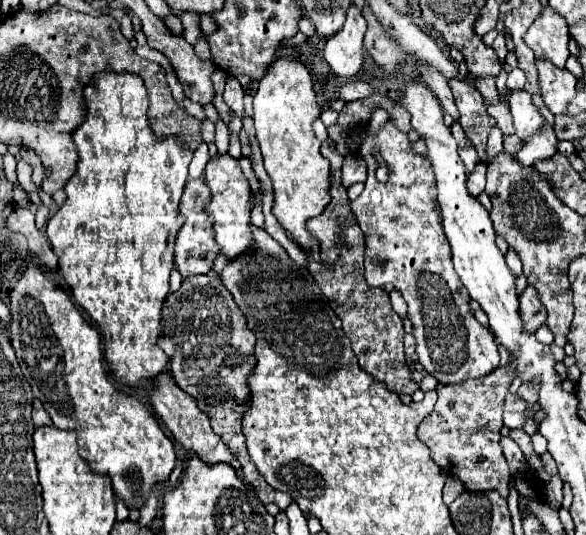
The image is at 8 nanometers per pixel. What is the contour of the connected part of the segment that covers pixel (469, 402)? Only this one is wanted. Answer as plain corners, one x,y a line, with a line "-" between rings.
510,360
508,368
496,368
484,378
448,386
438,384
438,402
418,426
418,438
430,448
432,460
448,474
460,478
470,492
498,490
504,498
508,496
512,476
498,442
502,428
502,404
514,376
516,372

